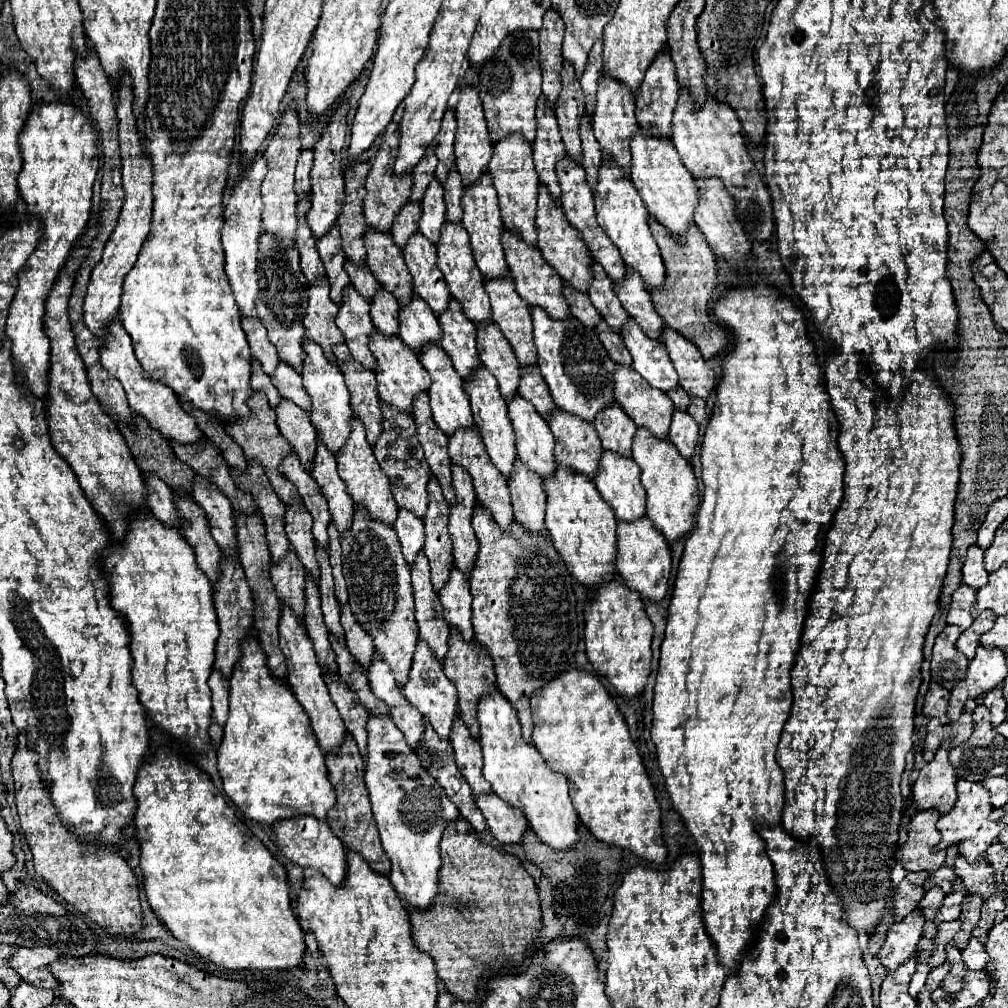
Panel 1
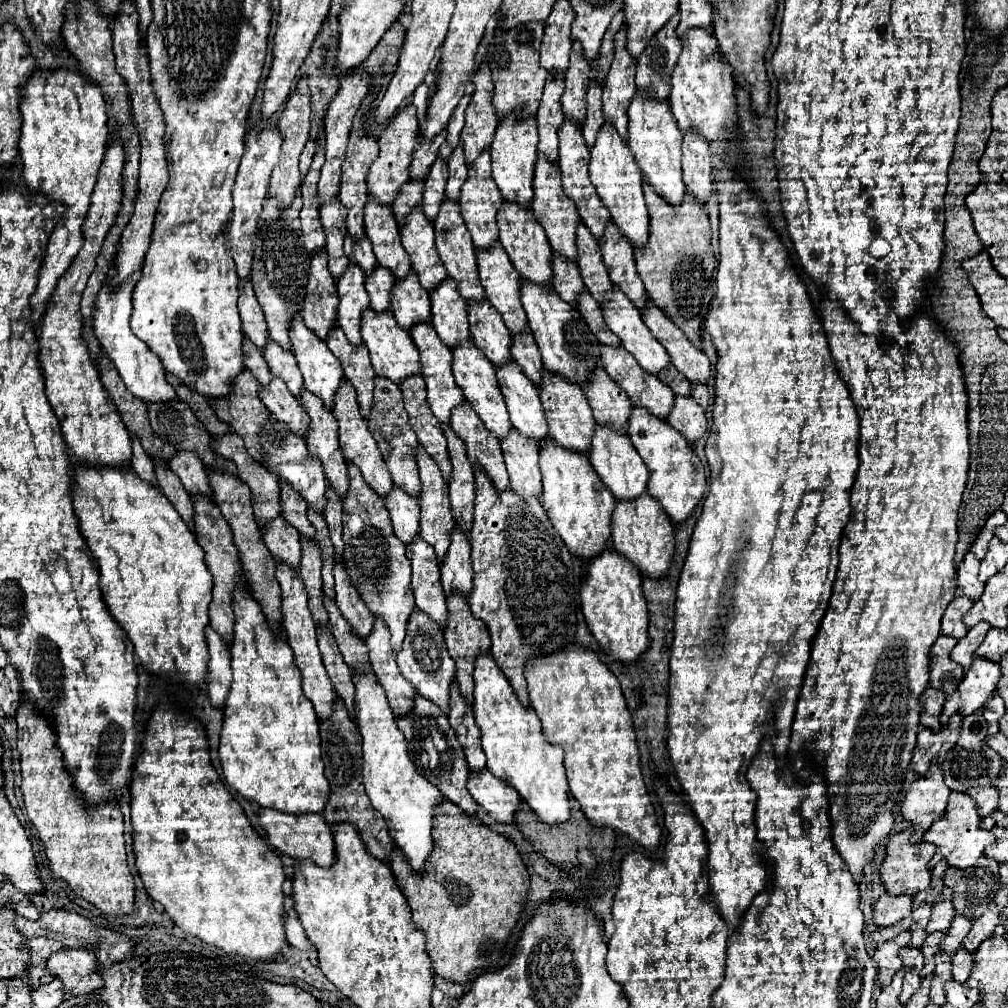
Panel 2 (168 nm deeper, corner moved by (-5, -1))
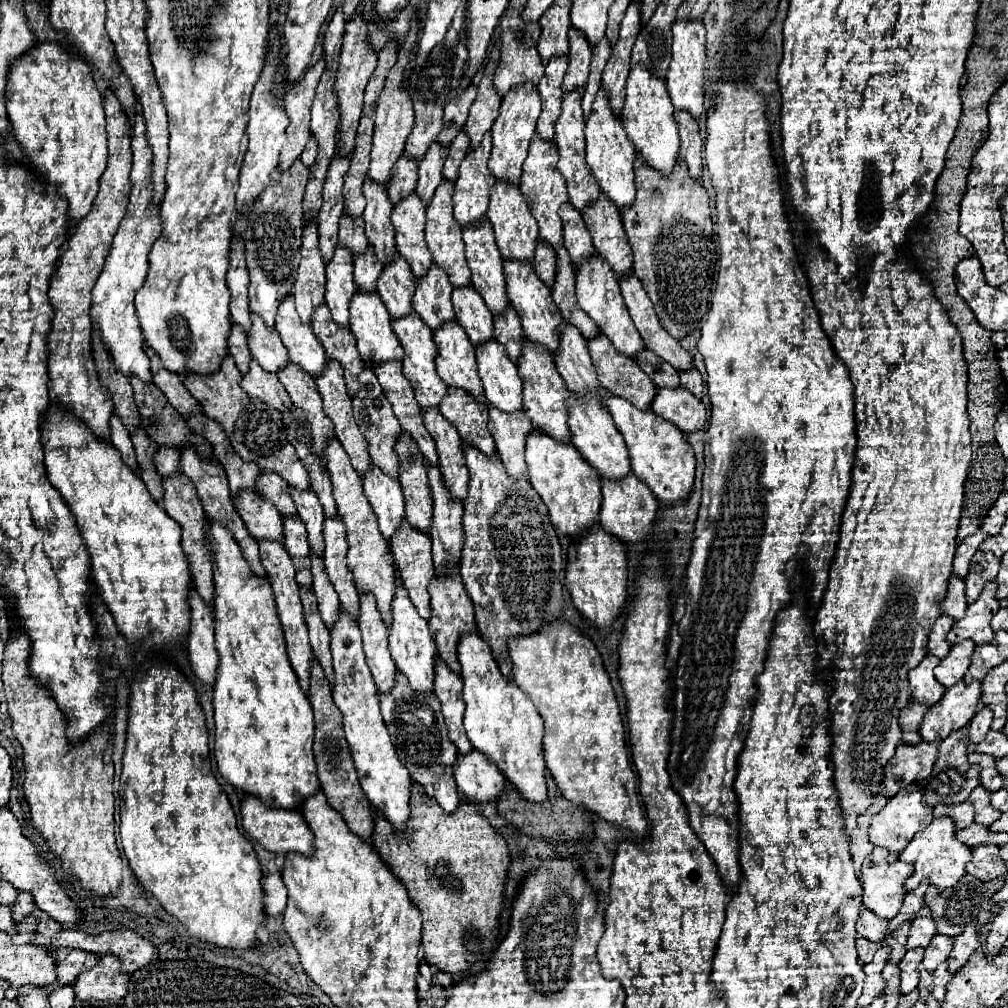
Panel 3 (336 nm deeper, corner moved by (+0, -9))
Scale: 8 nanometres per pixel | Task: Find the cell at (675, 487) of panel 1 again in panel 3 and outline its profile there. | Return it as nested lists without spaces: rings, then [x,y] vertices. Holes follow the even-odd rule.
[[[608,395],[606,409],[610,411],[618,431],[628,445],[632,471],[650,487],[656,499],[666,505],[688,499],[694,489],[694,451],[684,439],[684,433],[680,433],[680,429],[672,427],[662,417],[656,417],[656,413],[640,411],[616,395]]]

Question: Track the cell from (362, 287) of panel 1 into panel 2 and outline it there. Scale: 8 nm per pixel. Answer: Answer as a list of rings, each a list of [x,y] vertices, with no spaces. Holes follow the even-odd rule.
[[[347,235],[347,237],[345,237],[345,255],[347,255],[349,259],[355,259],[355,261],[359,263],[359,267],[361,267],[367,275],[369,275],[369,273],[375,269],[375,265],[377,265],[367,235],[363,235],[361,239],[353,239],[353,237]]]

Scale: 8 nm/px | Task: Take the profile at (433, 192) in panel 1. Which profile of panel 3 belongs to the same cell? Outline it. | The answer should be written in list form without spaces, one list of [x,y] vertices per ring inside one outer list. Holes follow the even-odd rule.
[[[432,143],[424,159],[418,163],[418,187],[416,195],[428,205],[432,201],[432,195],[436,187],[442,183],[442,165],[446,161],[448,149],[440,147],[438,143]]]

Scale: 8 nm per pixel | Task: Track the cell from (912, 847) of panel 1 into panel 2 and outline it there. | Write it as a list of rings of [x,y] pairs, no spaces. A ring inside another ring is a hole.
[[[913,827],[889,837],[887,855],[879,869],[881,883],[889,895],[915,895],[929,887],[931,871],[927,869],[927,863],[935,853],[935,845],[911,845],[911,831]]]

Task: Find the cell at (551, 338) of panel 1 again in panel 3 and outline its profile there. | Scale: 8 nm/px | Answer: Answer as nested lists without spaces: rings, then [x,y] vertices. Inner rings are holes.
[[[504,261],[504,273],[506,273],[508,299],[510,299],[510,305],[516,309],[516,313],[522,319],[526,339],[536,345],[542,345],[544,349],[548,349],[554,355],[560,347],[560,325],[564,323],[564,319],[552,301],[550,289],[536,277],[530,263]]]

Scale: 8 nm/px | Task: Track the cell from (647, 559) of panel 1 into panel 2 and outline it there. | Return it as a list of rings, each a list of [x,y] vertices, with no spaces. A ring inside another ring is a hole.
[[[647,491],[641,497],[631,501],[617,501],[617,507],[611,517],[611,543],[623,553],[631,563],[635,563],[643,573],[651,577],[661,577],[667,573],[675,549],[673,523],[661,503],[653,499]]]

